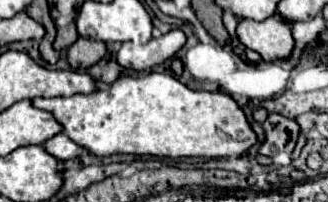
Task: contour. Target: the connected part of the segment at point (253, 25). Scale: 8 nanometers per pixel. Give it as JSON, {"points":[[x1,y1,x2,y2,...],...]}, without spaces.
{"points":[[268,17,264,21,242,19,238,23,238,39,248,49,254,49,262,55,264,61,290,59,294,49,294,39,290,33,290,25,286,21]]}

